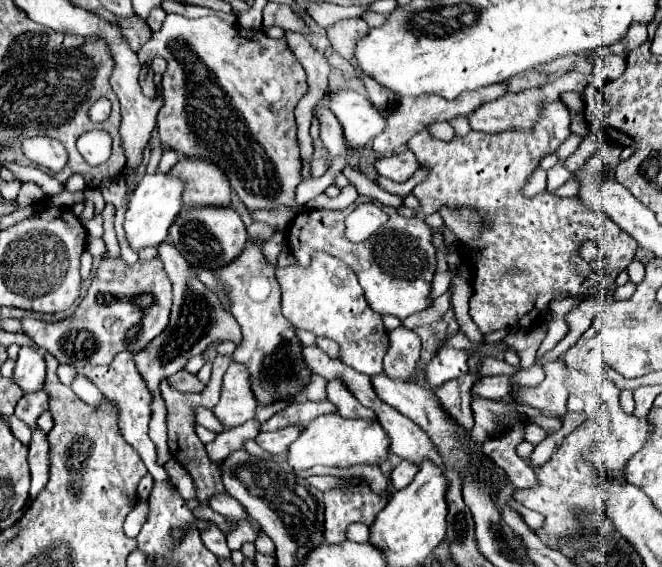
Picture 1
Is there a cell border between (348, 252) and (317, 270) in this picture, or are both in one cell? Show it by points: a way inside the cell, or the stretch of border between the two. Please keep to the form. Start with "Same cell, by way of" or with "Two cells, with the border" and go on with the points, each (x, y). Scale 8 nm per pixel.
Two cells, with the border (296, 265), (306, 268), (311, 263), (311, 256), (314, 251), (327, 252), (331, 256), (340, 258), (348, 267), (352, 268), (363, 290)

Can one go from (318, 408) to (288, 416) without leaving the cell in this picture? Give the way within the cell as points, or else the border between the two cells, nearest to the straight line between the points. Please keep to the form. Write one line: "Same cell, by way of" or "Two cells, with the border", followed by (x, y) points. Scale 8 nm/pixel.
Same cell, by way of (302, 406)

